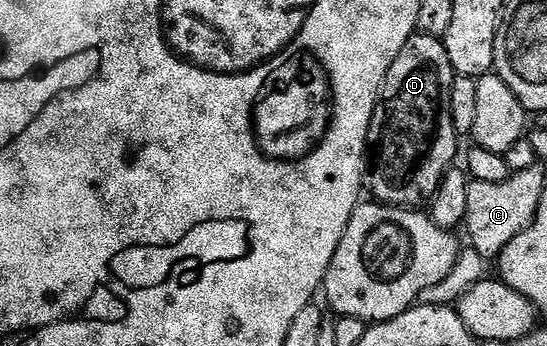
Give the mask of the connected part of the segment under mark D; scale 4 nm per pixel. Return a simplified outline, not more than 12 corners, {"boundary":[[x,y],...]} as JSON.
{"boundary":[[445,43],[396,54],[368,130],[364,188],[422,210],[460,137]]}

